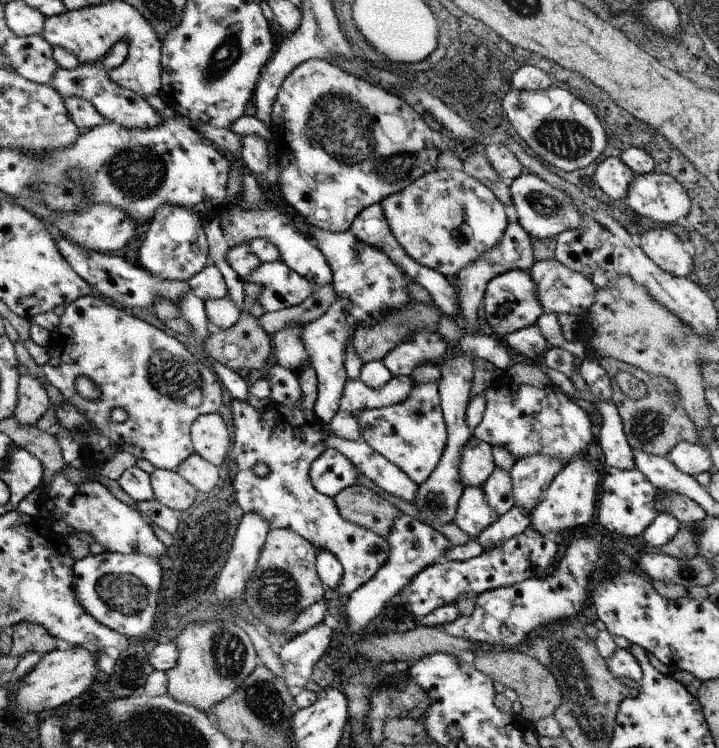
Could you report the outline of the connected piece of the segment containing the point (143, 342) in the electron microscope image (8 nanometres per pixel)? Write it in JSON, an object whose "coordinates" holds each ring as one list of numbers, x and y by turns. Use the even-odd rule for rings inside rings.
{"coordinates":[[88,295,77,298,76,301,64,308,64,313,61,315,60,319,61,324,51,332,51,339,49,345,46,347,49,360,47,364,41,366,41,372,44,373,47,382,50,382,54,388,58,388,65,400,72,402,74,406,88,415,93,426,97,427,98,430,102,430,102,434,108,434,110,438,114,440,114,444,118,446,119,450,130,452,136,459,146,459,150,464,153,464,156,469,176,471,178,466,195,452,192,439,193,422,202,415,218,412,218,408,220,408,220,404,222,404,222,386,220,386,221,380,218,380,219,376,216,376,204,362,196,360,196,356,190,354,188,348,186,348,182,342,178,342,176,337,168,336,168,334,162,332,160,328,154,328,152,324,148,324,148,322,140,320,140,318,136,318,136,316,132,316,132,314,126,314,122,308,114,308,114,304,108,304,106,300,102,300,102,298,98,298,98,296],[80,376,87,377,98,386,101,391,101,396,98,399,88,400,77,392,75,381],[115,408,126,410,128,413,126,421,118,424,112,420,112,410]]}

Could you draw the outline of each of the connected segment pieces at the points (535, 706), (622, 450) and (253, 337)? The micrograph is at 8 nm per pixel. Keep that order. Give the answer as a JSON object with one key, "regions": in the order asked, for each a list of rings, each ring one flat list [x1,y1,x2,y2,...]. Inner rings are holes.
{"regions":[[[509,649,500,650,500,652,498,650,496,652,488,651,487,653,476,652,473,665,478,669,478,672,489,676,492,682,500,682,505,688,510,688,518,694,517,699,523,708,521,715,530,724,542,718,553,716,562,702,562,696,558,682,550,670,542,666,536,658,528,656,524,652]],[[613,400,590,401,602,417,599,442,604,452,606,467,614,467,620,470,632,470,636,468,633,449,628,444,623,431,623,422]],[[246,281,242,289,244,291,244,306,241,309,237,324,223,331,213,329,210,336,206,338,206,342,202,342,202,350,204,350,212,360,220,362,220,364,223,364,226,368,236,370,236,372,256,368,261,370,263,374,268,377,269,368,274,365,272,360,273,344,271,343,271,336,266,334,262,327,258,325,258,319,250,314,250,308,252,308,255,303,258,303,258,296,260,296,262,288,260,288,258,284,254,284,254,282],[234,344,238,347,238,357,227,358,224,355,224,348,226,348,226,346,234,346]]]}

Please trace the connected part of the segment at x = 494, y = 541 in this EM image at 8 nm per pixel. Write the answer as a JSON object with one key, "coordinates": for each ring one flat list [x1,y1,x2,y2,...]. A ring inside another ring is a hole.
{"coordinates":[[514,505,475,538,484,550,489,551,514,535,526,532,530,524,528,510]]}

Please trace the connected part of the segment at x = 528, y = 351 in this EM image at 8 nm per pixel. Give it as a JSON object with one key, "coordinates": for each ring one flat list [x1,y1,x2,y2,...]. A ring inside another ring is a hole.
{"coordinates":[[536,324,506,335,505,341,510,350,528,358,529,362,538,361,538,356,542,356,547,345,546,338,542,336,540,327]]}

